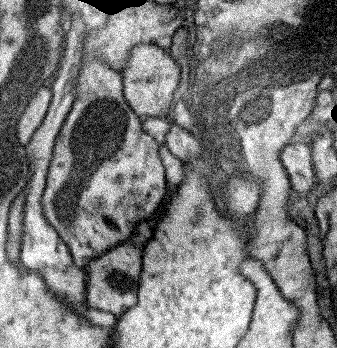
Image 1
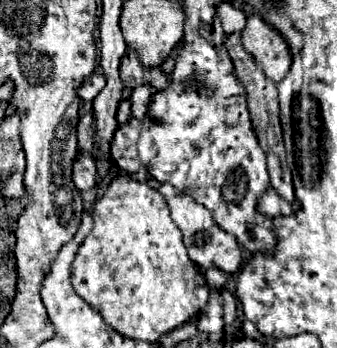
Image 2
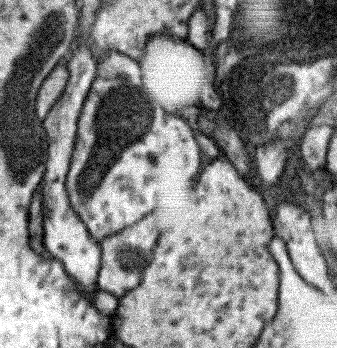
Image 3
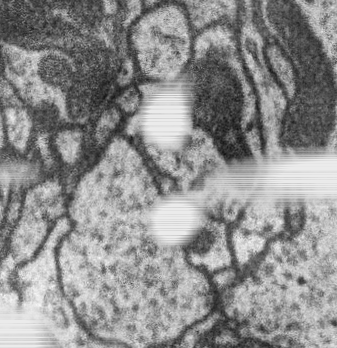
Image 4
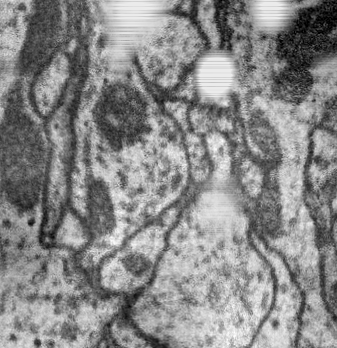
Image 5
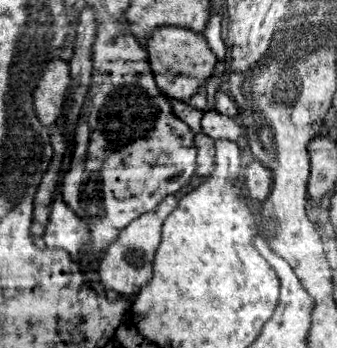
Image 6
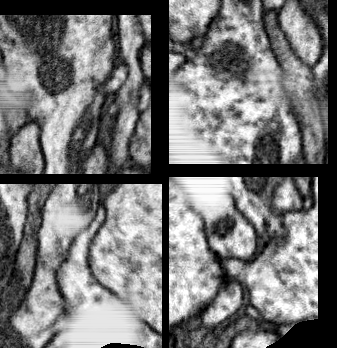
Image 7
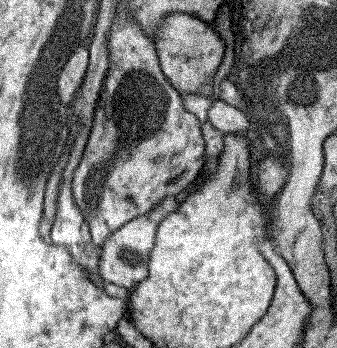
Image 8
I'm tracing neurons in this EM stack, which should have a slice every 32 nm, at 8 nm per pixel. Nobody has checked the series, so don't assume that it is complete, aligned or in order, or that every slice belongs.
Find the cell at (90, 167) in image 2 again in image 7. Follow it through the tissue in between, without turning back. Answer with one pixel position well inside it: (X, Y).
(95, 165)

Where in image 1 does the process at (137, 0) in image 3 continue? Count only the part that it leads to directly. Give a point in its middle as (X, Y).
(140, 21)

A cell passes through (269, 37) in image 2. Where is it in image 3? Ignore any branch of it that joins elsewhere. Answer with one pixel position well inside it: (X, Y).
(52, 91)

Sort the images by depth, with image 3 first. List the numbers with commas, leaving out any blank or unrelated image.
3, 4, 1, 8, 6, 5, 7, 2

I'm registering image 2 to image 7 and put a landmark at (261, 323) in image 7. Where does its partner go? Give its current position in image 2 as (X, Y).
(256, 337)

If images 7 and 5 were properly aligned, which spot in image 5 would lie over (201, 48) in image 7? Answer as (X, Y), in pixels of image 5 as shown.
(147, 95)

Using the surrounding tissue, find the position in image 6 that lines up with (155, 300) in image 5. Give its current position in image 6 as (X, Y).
(157, 299)

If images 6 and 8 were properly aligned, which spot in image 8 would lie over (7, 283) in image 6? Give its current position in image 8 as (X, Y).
(9, 268)

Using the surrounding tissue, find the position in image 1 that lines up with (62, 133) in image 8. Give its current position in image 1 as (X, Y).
(23, 169)

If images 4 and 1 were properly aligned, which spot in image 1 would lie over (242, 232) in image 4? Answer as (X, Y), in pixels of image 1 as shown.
(71, 270)

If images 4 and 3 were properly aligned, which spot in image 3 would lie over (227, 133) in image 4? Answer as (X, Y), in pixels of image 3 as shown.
(108, 149)

